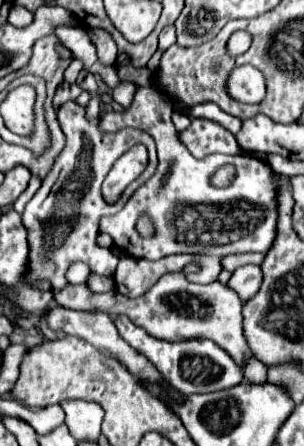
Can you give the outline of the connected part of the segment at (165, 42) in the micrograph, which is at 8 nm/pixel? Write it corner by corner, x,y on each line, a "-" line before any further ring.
169,25
169,27
165,27
165,29
161,31
161,35
159,35
159,49
165,51
165,49
169,49
173,43
175,43
175,27

